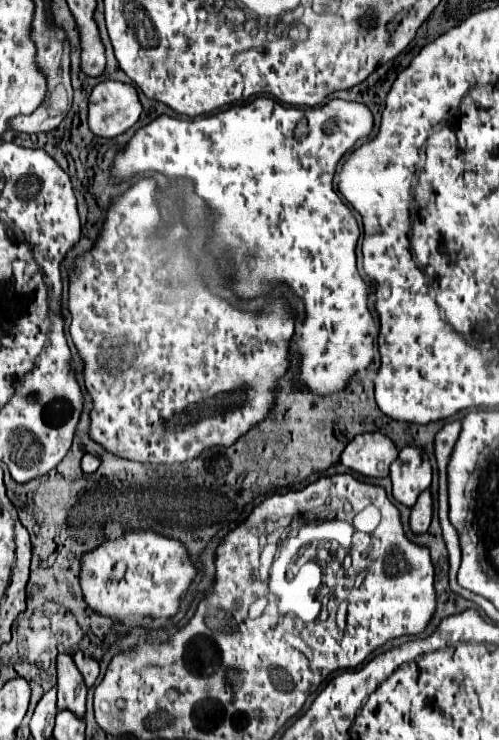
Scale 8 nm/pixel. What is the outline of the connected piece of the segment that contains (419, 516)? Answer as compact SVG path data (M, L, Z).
M427 489L425 493L421 493L417 503L411 507L411 529L413 529L413 533L427 531L431 517L433 517L433 497L431 497L431 491Z

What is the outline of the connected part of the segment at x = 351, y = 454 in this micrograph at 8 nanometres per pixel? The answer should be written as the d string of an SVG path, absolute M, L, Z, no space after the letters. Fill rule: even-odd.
M381 433L357 435L341 453L341 463L365 477L387 477L389 465L399 451L393 441Z

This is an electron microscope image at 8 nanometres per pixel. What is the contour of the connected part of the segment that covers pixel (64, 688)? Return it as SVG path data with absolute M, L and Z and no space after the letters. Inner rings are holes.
M69 653L57 655L57 707L59 709L69 709L77 717L85 715L85 697L87 697L87 687L85 681Z

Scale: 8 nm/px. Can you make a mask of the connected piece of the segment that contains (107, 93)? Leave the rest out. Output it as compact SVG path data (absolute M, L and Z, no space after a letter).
M103 81L89 95L89 129L99 137L117 137L137 123L141 103L137 89L121 81Z

